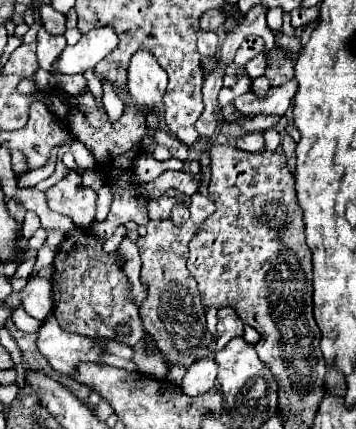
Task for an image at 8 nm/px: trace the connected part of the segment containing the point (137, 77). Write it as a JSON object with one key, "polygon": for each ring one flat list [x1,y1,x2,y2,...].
{"polygon":[[136,51,128,63,128,89,140,107,158,107,166,91,166,71,150,51]]}

